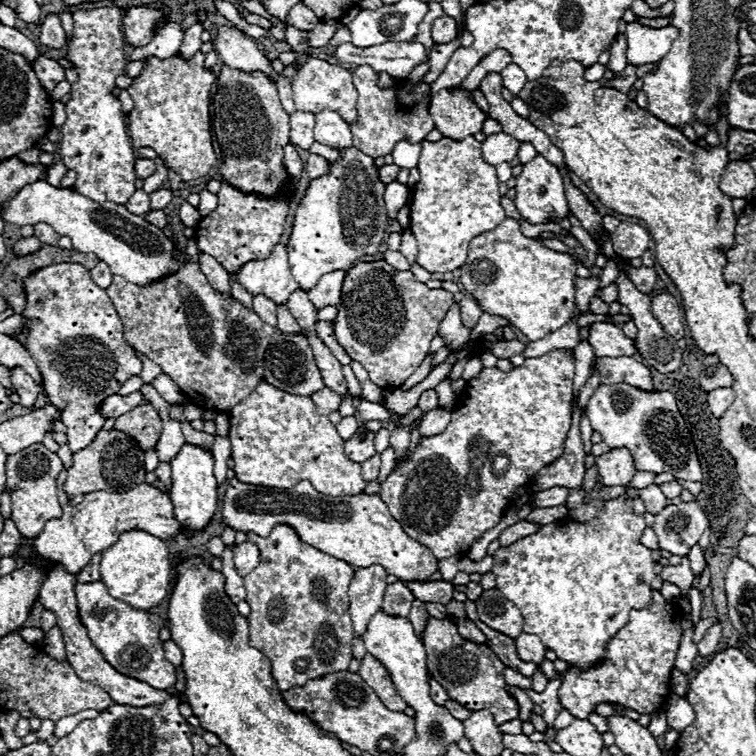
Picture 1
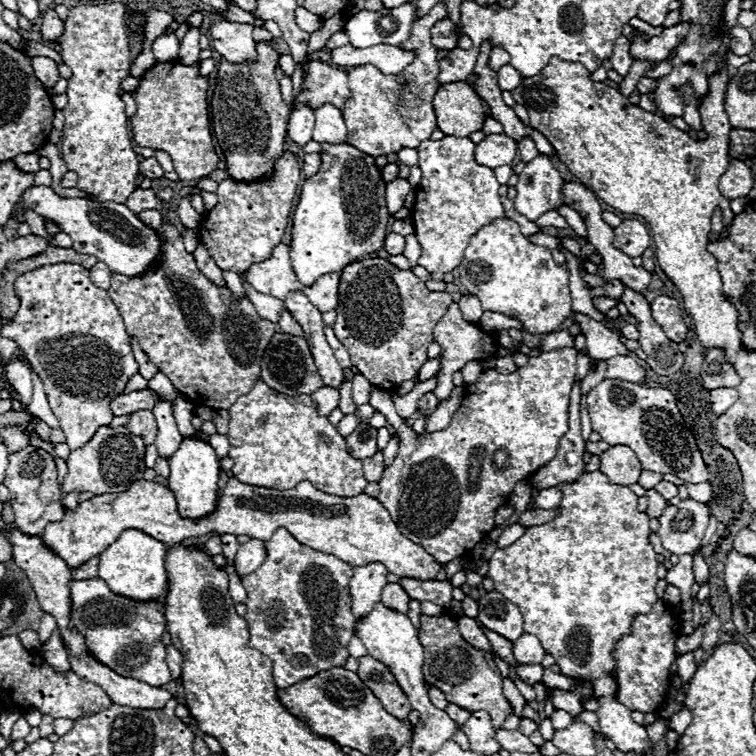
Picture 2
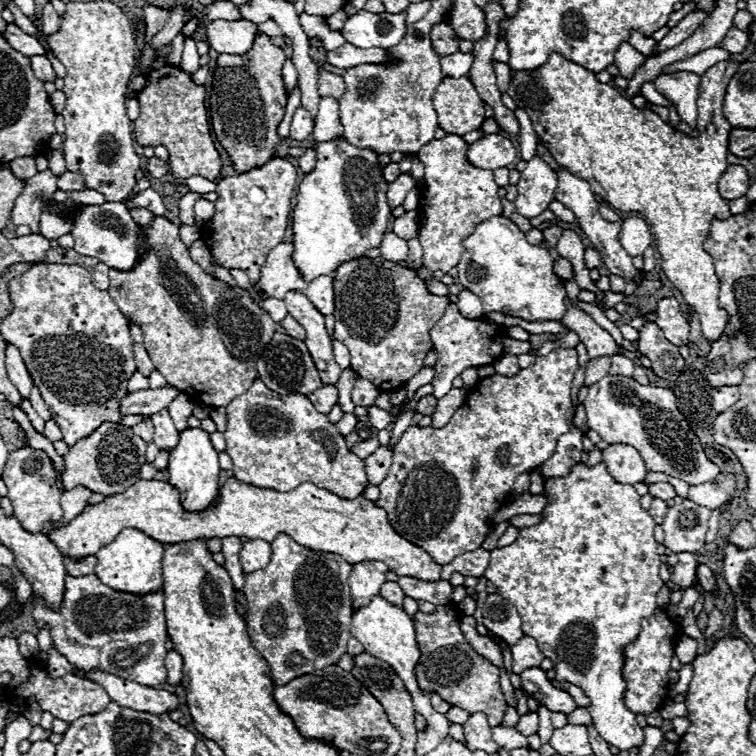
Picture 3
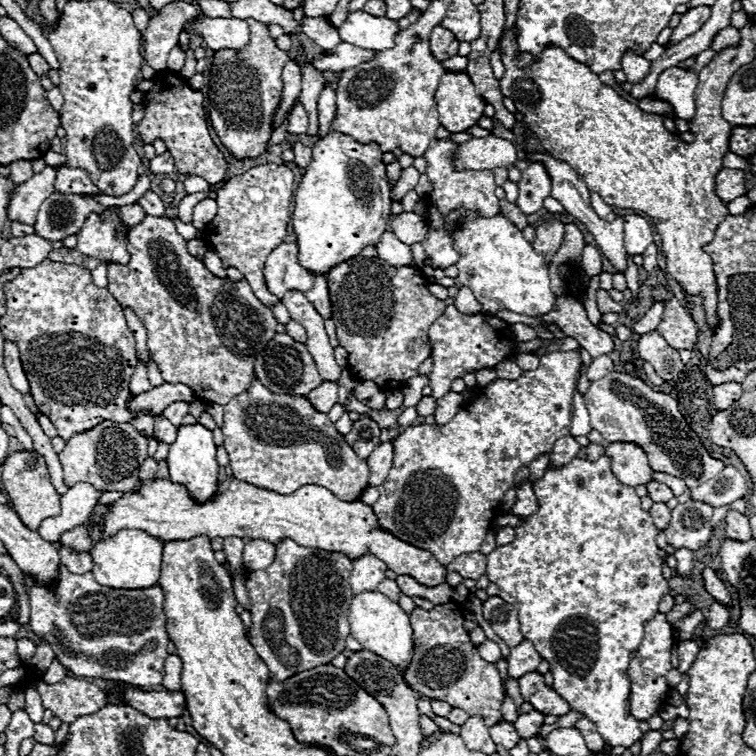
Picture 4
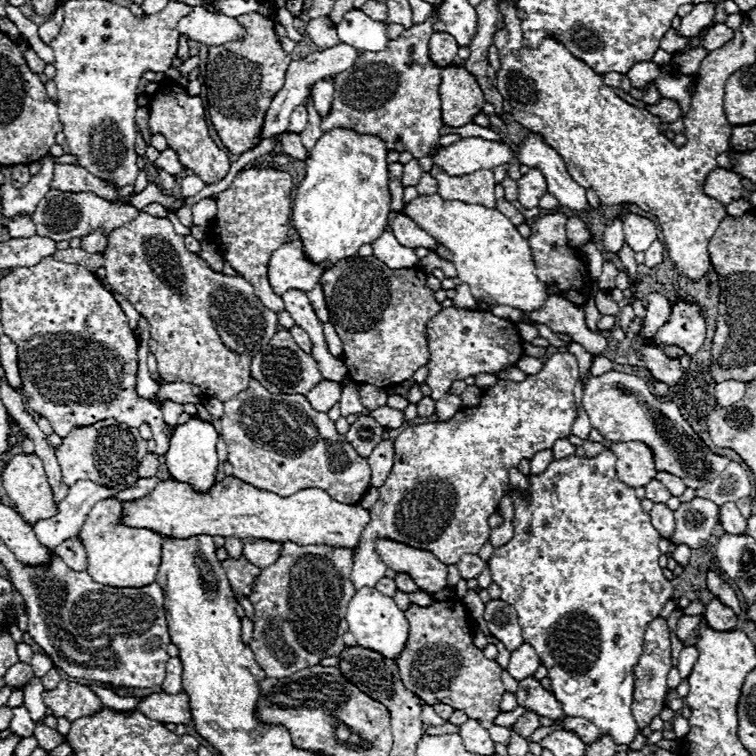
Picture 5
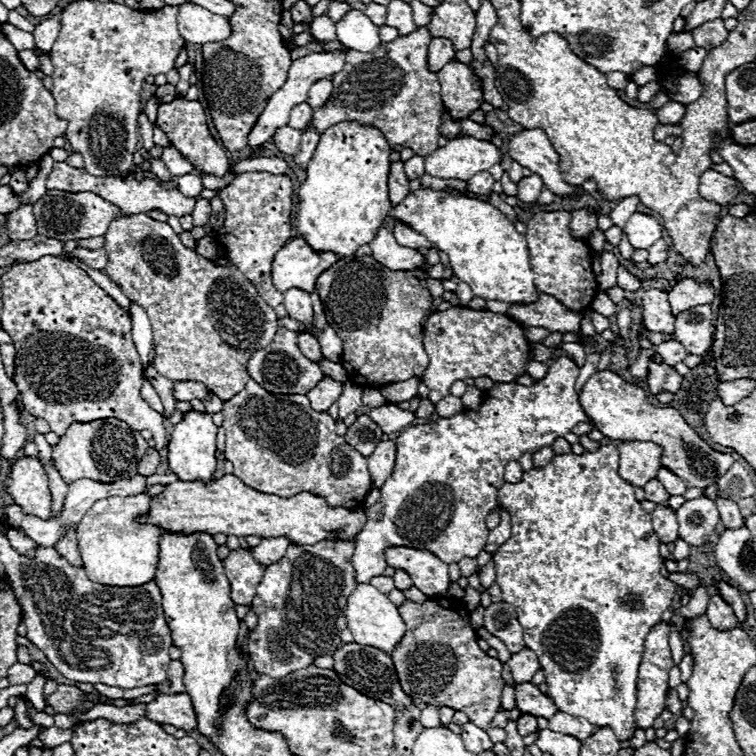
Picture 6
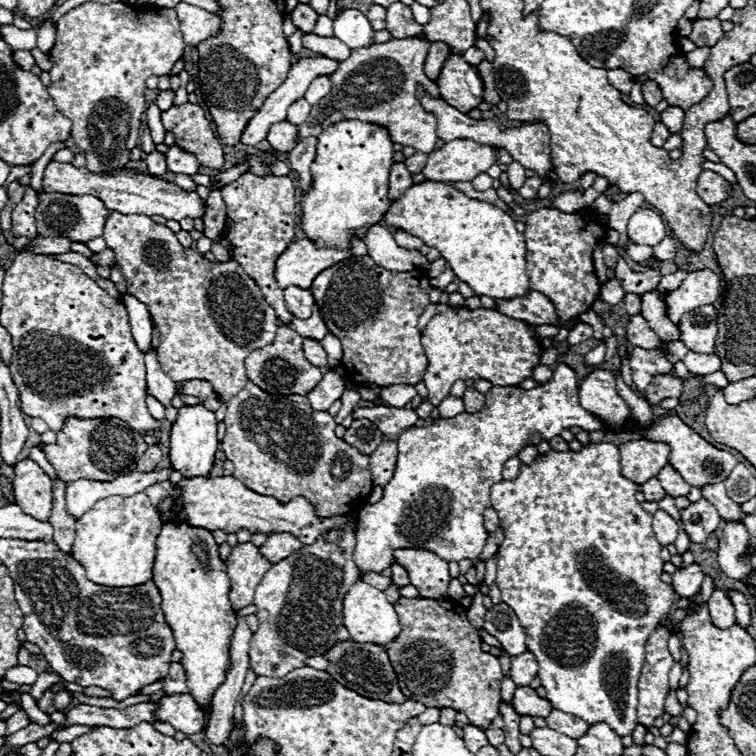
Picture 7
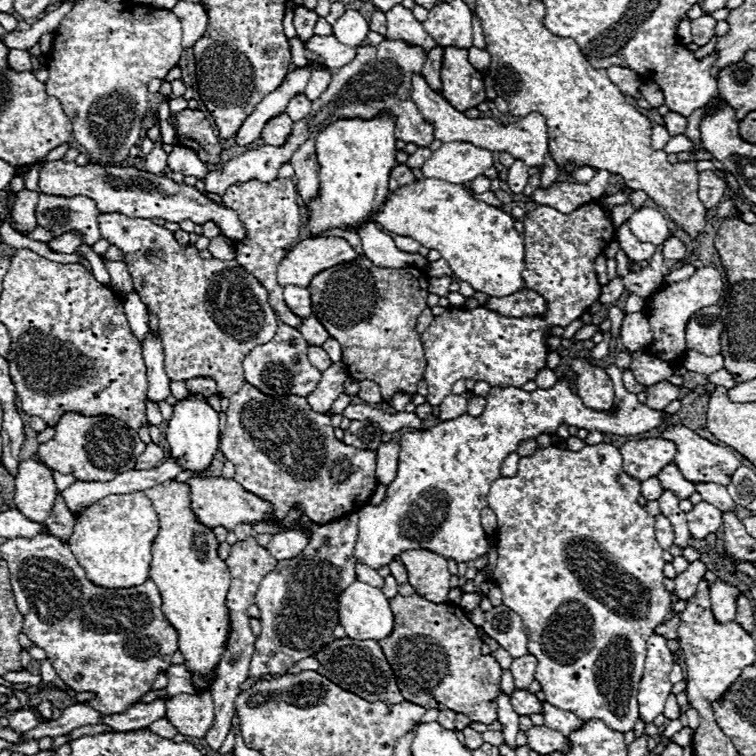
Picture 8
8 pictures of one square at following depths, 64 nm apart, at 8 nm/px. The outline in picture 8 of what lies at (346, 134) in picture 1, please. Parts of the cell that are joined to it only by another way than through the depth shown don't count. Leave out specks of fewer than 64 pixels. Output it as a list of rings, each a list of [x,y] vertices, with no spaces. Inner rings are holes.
[[[314,70],[312,72],[312,78],[310,78],[310,82],[308,82],[308,86],[306,86],[306,90],[304,90],[304,96],[310,100],[310,102],[314,102],[316,98],[320,98],[322,96],[322,92],[328,88],[328,84],[330,84],[330,70]]]

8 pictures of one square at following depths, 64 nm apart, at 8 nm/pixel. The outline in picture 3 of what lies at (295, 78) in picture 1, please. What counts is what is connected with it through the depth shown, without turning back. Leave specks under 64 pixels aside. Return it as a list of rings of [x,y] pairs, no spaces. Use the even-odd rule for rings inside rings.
[[[320,66],[318,68],[318,92],[320,92],[320,98],[332,96],[332,98],[340,100],[340,96],[344,96],[344,92],[346,92],[344,78],[340,74],[328,72],[326,68]]]

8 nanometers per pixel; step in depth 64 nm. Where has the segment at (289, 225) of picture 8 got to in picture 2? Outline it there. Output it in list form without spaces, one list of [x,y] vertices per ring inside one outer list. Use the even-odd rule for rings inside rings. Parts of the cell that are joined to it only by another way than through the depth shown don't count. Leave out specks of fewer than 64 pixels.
[[[284,152],[274,166],[274,178],[256,184],[240,184],[230,178],[218,184],[218,204],[210,214],[198,224],[200,242],[208,248],[210,256],[222,270],[246,272],[254,262],[262,262],[270,256],[272,248],[280,244],[296,190],[302,178],[302,166],[294,152]]]

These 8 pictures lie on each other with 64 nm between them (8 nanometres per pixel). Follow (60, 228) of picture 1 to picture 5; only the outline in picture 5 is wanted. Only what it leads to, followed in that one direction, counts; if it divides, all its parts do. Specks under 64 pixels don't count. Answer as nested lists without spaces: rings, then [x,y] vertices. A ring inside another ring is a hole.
[[[100,228],[98,230],[92,230],[90,234],[86,234],[84,238],[80,238],[82,244],[80,248],[90,252],[90,254],[104,254],[106,252],[106,246],[108,246],[108,234],[104,234]]]

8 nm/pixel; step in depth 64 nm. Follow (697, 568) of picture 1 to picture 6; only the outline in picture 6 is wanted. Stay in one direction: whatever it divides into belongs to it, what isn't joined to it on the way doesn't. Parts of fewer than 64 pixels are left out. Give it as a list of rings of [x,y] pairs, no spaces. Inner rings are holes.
[[[716,582],[714,584],[718,588],[718,594],[724,598],[724,602],[728,602],[736,614],[736,618],[742,622],[746,618],[746,606],[744,606],[744,600],[740,596],[740,592],[736,588],[732,588],[730,584],[726,582]]]

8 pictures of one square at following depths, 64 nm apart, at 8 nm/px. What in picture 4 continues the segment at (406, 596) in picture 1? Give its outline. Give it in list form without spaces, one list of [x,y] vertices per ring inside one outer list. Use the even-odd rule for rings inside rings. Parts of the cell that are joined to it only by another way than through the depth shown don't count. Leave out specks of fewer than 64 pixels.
[[[384,578],[384,582],[380,582],[380,586],[378,586],[378,592],[382,592],[382,594],[384,594],[384,596],[388,596],[388,598],[392,598],[394,602],[398,602],[400,588],[398,588],[398,584],[396,584],[394,580]]]

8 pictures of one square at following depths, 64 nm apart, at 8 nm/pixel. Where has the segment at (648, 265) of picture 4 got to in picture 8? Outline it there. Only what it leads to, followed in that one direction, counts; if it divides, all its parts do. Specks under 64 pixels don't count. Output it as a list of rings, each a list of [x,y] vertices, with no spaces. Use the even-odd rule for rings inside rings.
[[[670,236],[670,238],[664,242],[664,248],[662,248],[664,260],[682,260],[684,254],[686,254],[684,244],[682,244],[678,238]]]

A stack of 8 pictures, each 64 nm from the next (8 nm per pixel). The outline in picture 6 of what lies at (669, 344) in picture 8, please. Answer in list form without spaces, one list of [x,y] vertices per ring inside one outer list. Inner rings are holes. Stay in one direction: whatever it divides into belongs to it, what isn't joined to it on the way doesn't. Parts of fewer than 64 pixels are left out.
[[[692,278],[678,282],[672,288],[672,292],[668,294],[672,314],[680,314],[682,310],[688,310],[688,308],[698,306],[698,304],[708,304],[708,302],[712,302],[712,298],[714,298],[712,288],[708,284],[700,286]]]

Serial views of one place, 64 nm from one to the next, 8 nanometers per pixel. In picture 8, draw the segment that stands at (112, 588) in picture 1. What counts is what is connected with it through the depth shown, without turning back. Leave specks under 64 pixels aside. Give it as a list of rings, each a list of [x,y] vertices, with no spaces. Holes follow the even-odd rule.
[[[132,492],[128,496],[114,494],[92,504],[76,518],[70,550],[80,566],[84,566],[86,578],[92,584],[104,588],[132,588],[150,578],[152,542],[158,536],[158,530],[158,514],[144,492]]]

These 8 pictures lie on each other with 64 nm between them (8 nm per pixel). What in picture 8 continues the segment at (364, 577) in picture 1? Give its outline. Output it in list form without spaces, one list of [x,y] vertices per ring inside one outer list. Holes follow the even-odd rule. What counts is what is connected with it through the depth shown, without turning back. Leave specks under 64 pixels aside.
[[[610,364],[605,368],[606,373],[614,385],[616,392],[616,406],[620,410],[608,412],[608,414],[596,414],[588,410],[580,398],[572,392],[570,380],[564,376],[560,378],[552,388],[548,390],[534,390],[534,392],[524,392],[520,388],[490,388],[486,394],[486,408],[484,412],[474,418],[470,414],[462,414],[454,420],[438,422],[436,426],[428,430],[414,430],[406,432],[400,438],[400,462],[398,462],[398,474],[392,484],[388,484],[386,498],[378,506],[364,506],[358,510],[360,524],[358,524],[358,540],[354,546],[354,558],[374,570],[388,566],[396,554],[404,550],[416,550],[416,548],[426,548],[430,552],[440,554],[442,558],[450,558],[456,562],[470,562],[482,556],[488,548],[486,532],[480,524],[480,512],[482,508],[488,506],[488,488],[494,480],[500,478],[500,468],[504,458],[510,452],[518,450],[518,444],[530,438],[538,438],[540,434],[554,434],[560,424],[584,428],[588,432],[604,432],[604,434],[618,434],[618,436],[634,436],[642,434],[646,430],[658,428],[662,424],[662,416],[656,410],[650,410],[646,404],[638,400],[636,394],[628,392],[622,384],[622,372],[616,364]]]

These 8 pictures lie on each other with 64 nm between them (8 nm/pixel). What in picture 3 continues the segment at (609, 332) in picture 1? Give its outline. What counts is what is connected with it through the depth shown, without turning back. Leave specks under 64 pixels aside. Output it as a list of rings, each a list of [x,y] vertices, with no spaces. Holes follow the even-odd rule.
[[[568,300],[568,314],[564,314],[562,324],[578,334],[578,338],[584,342],[590,358],[616,356],[620,352],[620,346],[614,342],[614,338],[604,328],[600,328],[586,312],[572,306],[570,300]]]

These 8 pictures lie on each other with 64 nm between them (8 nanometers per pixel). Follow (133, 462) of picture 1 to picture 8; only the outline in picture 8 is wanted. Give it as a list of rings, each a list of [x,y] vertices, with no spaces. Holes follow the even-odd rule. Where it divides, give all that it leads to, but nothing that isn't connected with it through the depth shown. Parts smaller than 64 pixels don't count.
[[[66,414],[64,418],[60,418],[54,430],[54,438],[46,444],[40,444],[38,456],[44,464],[52,466],[52,470],[58,470],[60,474],[72,474],[76,480],[84,478],[104,482],[108,478],[114,478],[116,474],[132,470],[136,458],[146,448],[136,430],[128,428],[124,422],[112,416]]]

